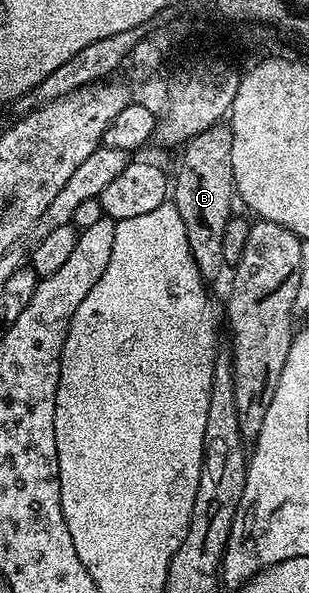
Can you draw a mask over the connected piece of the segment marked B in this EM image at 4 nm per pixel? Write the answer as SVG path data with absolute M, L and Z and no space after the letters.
M219 123L208 130L200 131L192 140L181 146L180 152L182 152L182 162L178 165L178 174L173 174L172 177L172 204L184 219L190 253L194 257L203 281L211 286L229 286L232 280L232 269L224 259L224 231L230 222L232 216L230 208L233 207L234 201L236 205L236 190L232 175L232 131L229 124Z

